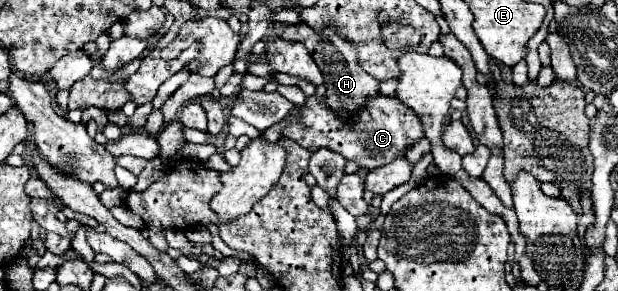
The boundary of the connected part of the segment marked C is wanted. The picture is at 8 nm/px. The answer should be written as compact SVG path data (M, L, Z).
M308 97L306 103L298 109L302 113L300 119L296 119L294 113L284 117L284 137L290 137L308 151L330 149L340 153L344 159L358 163L358 167L364 171L388 165L390 161L402 157L406 149L424 137L424 129L418 117L414 117L414 113L410 113L410 109L406 109L396 97L368 97L352 121L340 121L338 115L326 105L324 97Z

